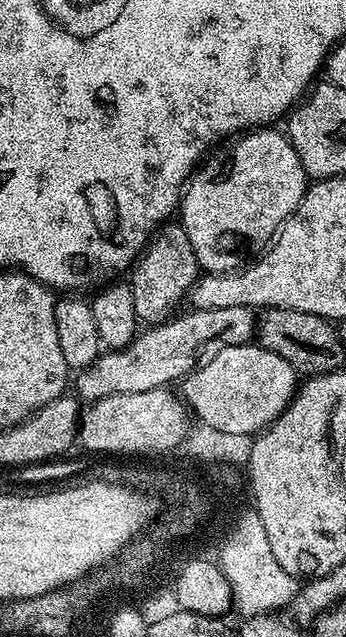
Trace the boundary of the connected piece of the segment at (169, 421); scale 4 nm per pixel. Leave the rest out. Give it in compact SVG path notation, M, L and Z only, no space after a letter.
M171 388L111 393L81 412L78 441L92 453L168 453L177 450L190 428L190 413Z

